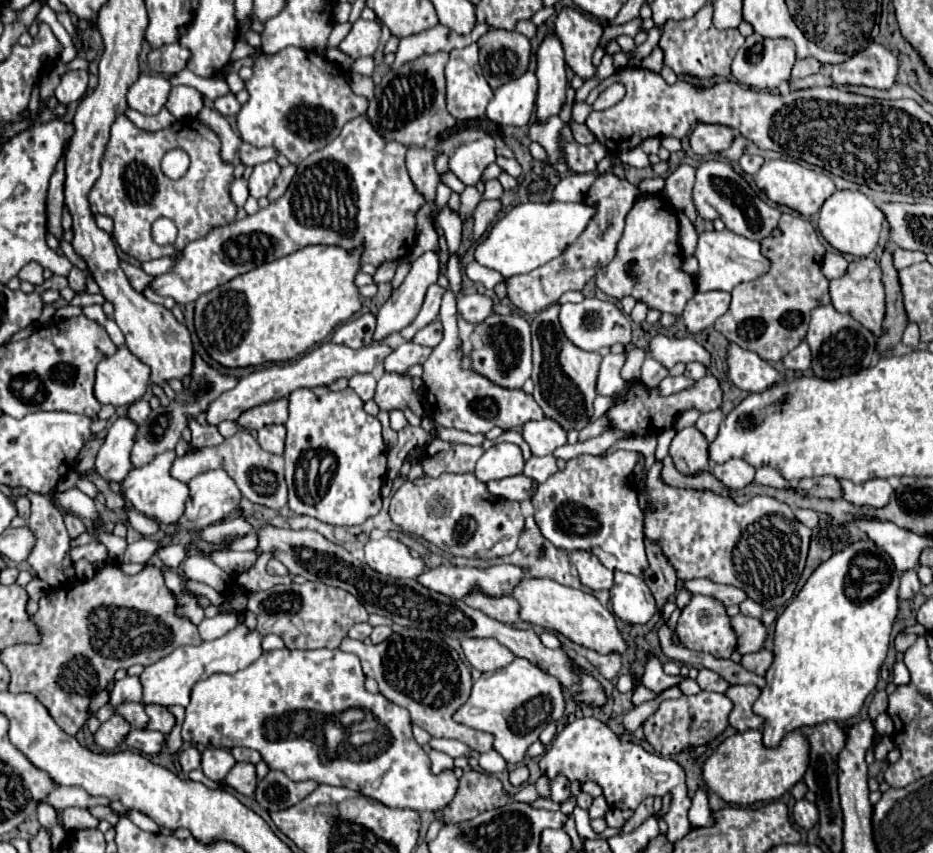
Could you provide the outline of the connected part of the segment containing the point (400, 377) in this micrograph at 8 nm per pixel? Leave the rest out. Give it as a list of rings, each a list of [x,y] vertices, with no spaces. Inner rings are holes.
[[[384,374],[378,380],[374,402],[380,406],[380,410],[412,410],[416,416],[424,416],[424,402],[416,394],[412,376],[408,374]]]

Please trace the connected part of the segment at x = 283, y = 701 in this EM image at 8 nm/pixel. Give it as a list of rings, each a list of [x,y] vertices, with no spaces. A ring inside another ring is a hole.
[[[282,648],[282,650],[270,650],[270,652],[264,652],[256,662],[252,662],[248,668],[244,670],[238,670],[236,674],[212,674],[210,678],[198,682],[194,688],[192,688],[192,700],[186,708],[186,720],[182,724],[182,738],[184,742],[188,744],[204,744],[204,746],[214,746],[214,748],[234,748],[234,746],[244,746],[244,748],[252,748],[252,750],[258,750],[262,754],[262,760],[274,768],[274,770],[282,770],[286,772],[286,776],[290,780],[296,780],[296,782],[302,782],[302,780],[314,780],[318,784],[330,784],[330,786],[344,786],[344,788],[350,788],[350,790],[358,790],[362,792],[364,796],[370,796],[378,802],[382,802],[384,806],[390,806],[390,808],[412,808],[416,812],[422,812],[422,810],[440,810],[444,808],[446,804],[452,802],[456,790],[458,790],[458,780],[454,776],[452,770],[444,770],[440,774],[434,774],[430,770],[430,758],[428,754],[422,750],[420,744],[416,744],[414,736],[412,736],[412,728],[410,728],[410,714],[406,708],[402,706],[396,706],[394,702],[390,702],[388,698],[384,698],[382,694],[370,694],[366,688],[364,688],[364,672],[360,668],[360,660],[356,654],[348,654],[348,652],[342,652],[340,648],[336,650],[328,650],[328,648],[320,648],[320,650],[288,650],[288,648]],[[344,710],[362,710],[364,714],[370,714],[374,722],[378,722],[376,726],[376,750],[360,750],[358,748],[358,754],[362,754],[362,758],[358,760],[352,760],[350,758],[350,750],[348,750],[348,756],[344,754],[344,736],[346,736],[346,730],[350,726],[350,732],[356,732],[358,730],[358,722],[356,724],[344,724]]]

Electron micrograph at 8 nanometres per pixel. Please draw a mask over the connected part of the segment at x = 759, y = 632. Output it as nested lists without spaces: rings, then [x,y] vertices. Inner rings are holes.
[[[736,614],[730,618],[730,624],[736,632],[736,638],[738,638],[736,650],[740,654],[758,652],[762,648],[764,640],[766,640],[766,628],[762,626],[762,622],[758,618]]]

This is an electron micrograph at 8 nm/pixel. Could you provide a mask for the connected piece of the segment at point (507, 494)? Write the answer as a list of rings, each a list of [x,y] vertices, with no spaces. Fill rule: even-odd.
[[[510,476],[510,478],[502,478],[502,480],[492,480],[486,486],[496,496],[522,502],[522,500],[526,500],[530,496],[532,482],[534,480],[528,478],[528,476]]]

